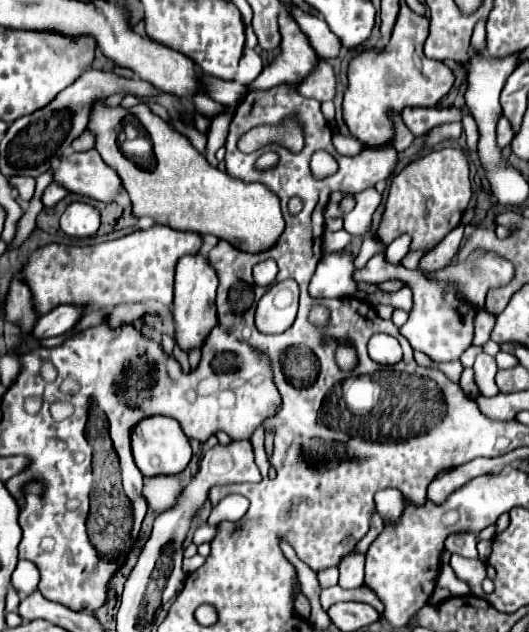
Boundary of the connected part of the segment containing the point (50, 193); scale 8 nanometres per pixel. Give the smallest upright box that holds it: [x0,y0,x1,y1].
[41,184,67,208]

